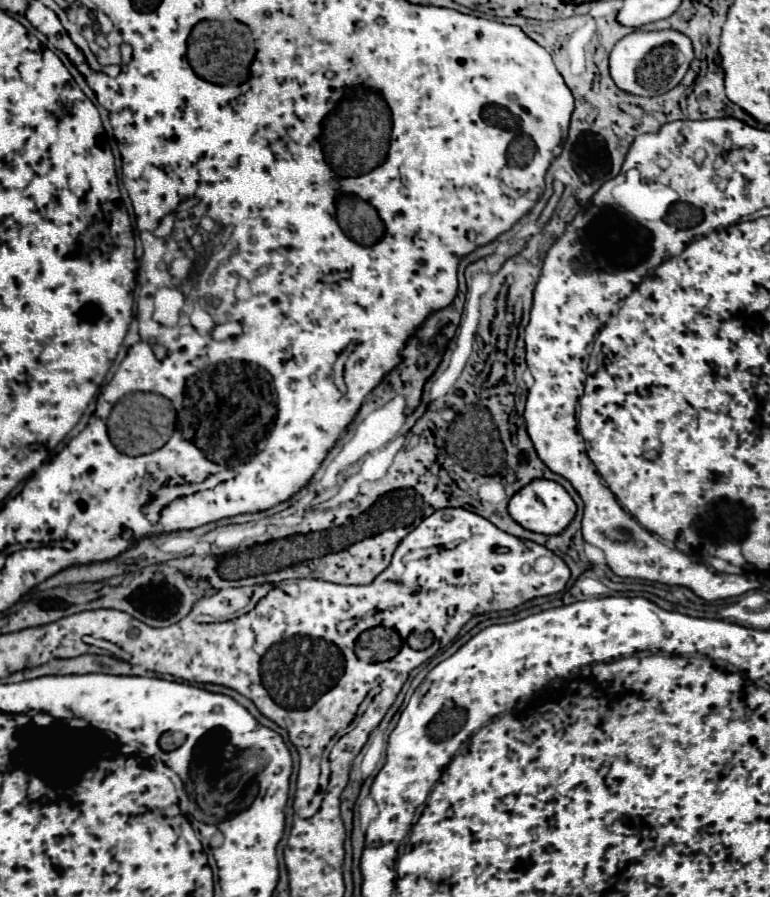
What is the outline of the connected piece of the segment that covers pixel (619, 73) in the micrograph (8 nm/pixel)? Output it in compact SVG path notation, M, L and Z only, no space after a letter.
M676 30L660 32L632 32L624 36L610 52L610 76L614 84L634 96L660 96L680 84L690 62L694 60L694 50L690 38Z

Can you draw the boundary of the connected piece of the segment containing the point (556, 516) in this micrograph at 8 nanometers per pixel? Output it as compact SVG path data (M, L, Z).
M534 480L512 496L512 500L508 504L508 512L526 530L552 536L552 534L560 534L562 530L568 528L568 524L572 522L572 518L576 514L576 504L570 498L570 494L558 482Z

